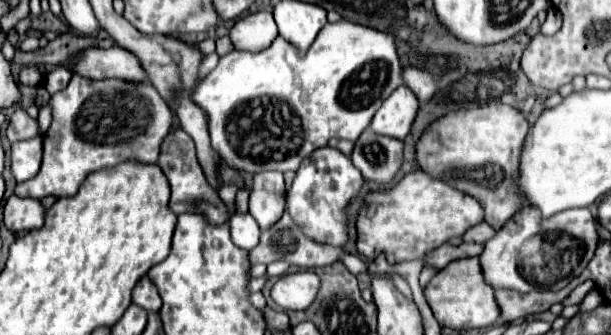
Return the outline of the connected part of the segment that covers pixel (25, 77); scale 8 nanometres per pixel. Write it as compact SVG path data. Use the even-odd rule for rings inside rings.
M27 66L19 72L19 82L25 86L37 86L43 80L43 72L35 66Z

